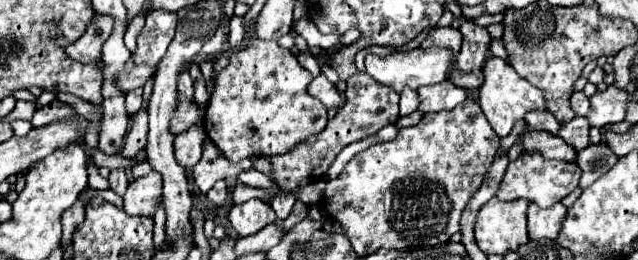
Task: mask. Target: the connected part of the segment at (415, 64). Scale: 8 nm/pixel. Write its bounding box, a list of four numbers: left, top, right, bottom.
[365,49,451,93]

